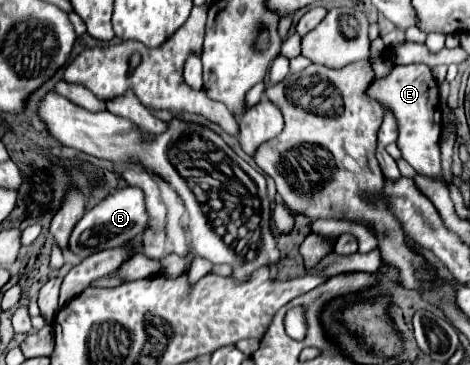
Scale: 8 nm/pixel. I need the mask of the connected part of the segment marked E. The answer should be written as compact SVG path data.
M395 64L391 72L383 78L375 78L367 96L379 102L383 108L391 110L399 124L397 146L403 158L417 170L417 174L425 174L429 178L437 178L441 174L441 106L439 106L439 84L431 74L427 64Z

